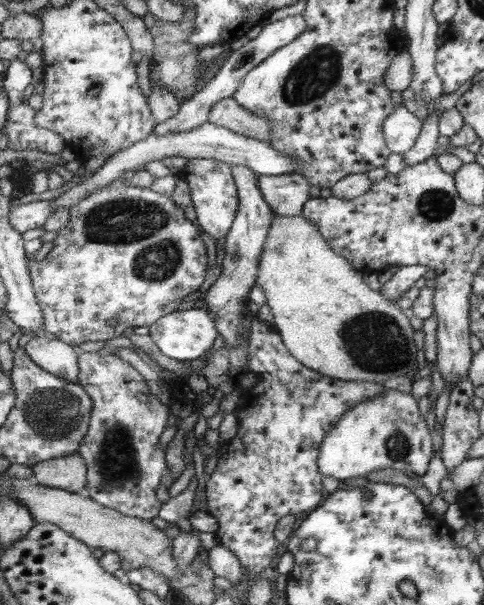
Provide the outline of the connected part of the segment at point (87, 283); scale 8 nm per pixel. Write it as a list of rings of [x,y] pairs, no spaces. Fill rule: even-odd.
[[[114,180],[112,183],[93,191],[84,199],[77,201],[76,205],[69,208],[69,214],[68,225],[64,229],[56,231],[52,236],[52,243],[54,243],[52,251],[46,255],[43,261],[36,261],[32,256],[29,262],[33,289],[36,292],[38,304],[41,305],[42,312],[45,313],[45,326],[42,327],[42,331],[56,335],[56,339],[62,340],[64,343],[78,347],[86,341],[106,341],[124,334],[124,331],[129,327],[137,331],[148,331],[148,327],[158,322],[162,315],[176,311],[186,295],[196,292],[196,289],[201,289],[204,285],[204,279],[208,278],[209,251],[204,235],[201,234],[199,227],[186,217],[184,210],[166,195],[160,195],[150,188],[142,189],[134,185],[128,186],[121,180]],[[111,319],[118,319],[118,323],[110,325],[108,321]]]

